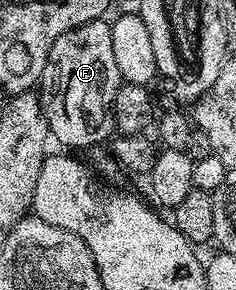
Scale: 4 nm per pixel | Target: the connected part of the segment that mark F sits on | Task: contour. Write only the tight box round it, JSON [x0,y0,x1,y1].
[37,18,121,148]

